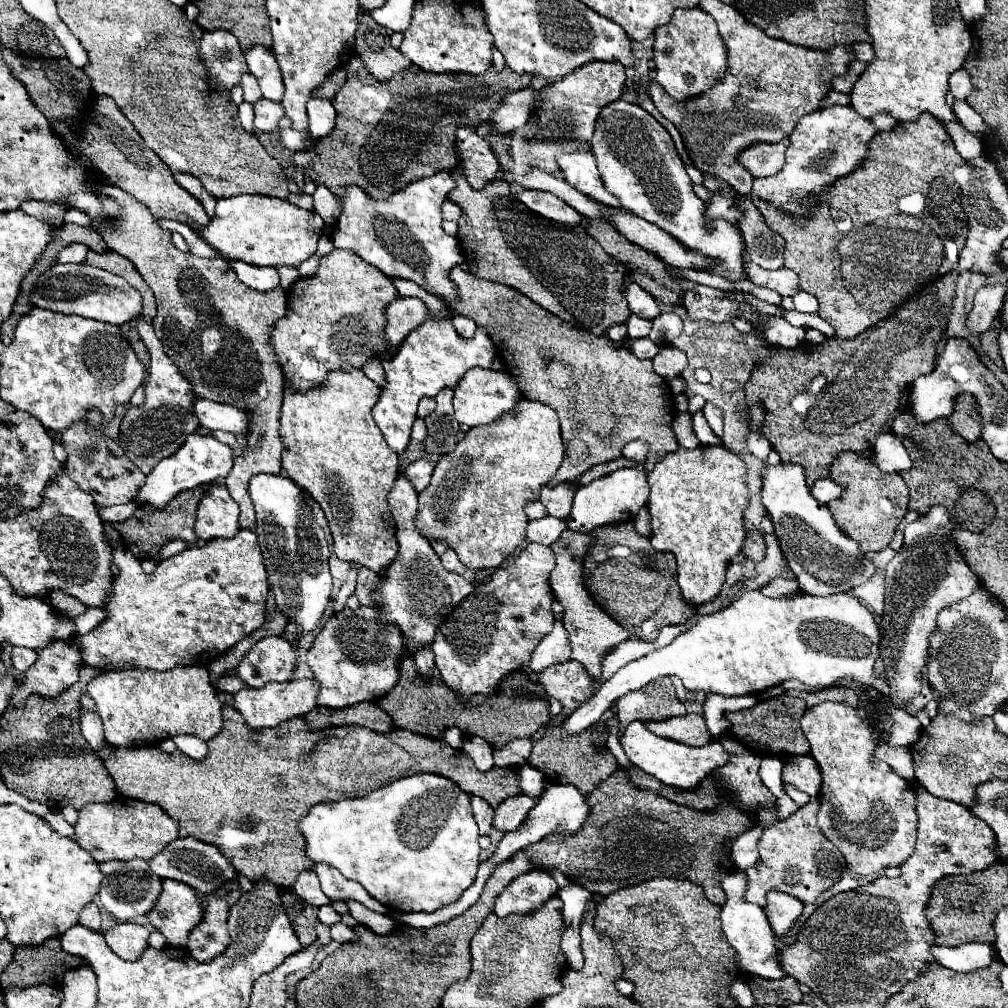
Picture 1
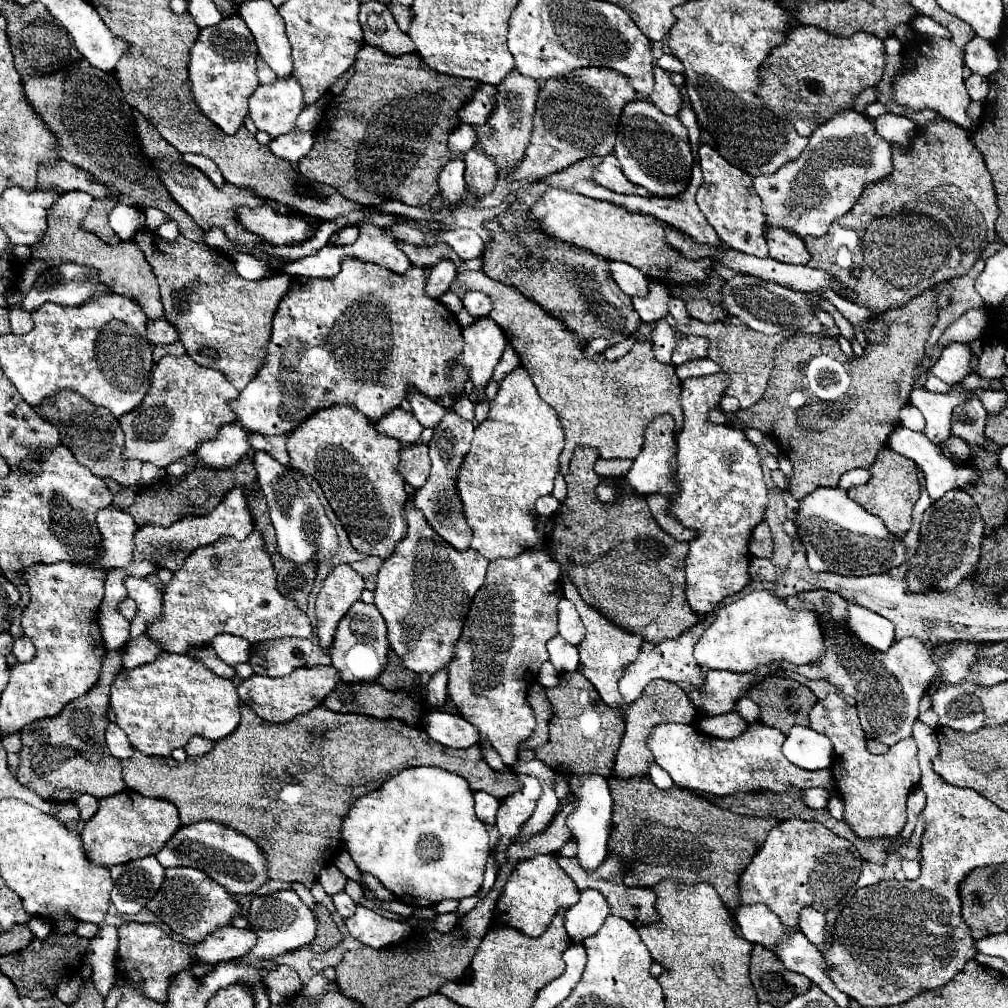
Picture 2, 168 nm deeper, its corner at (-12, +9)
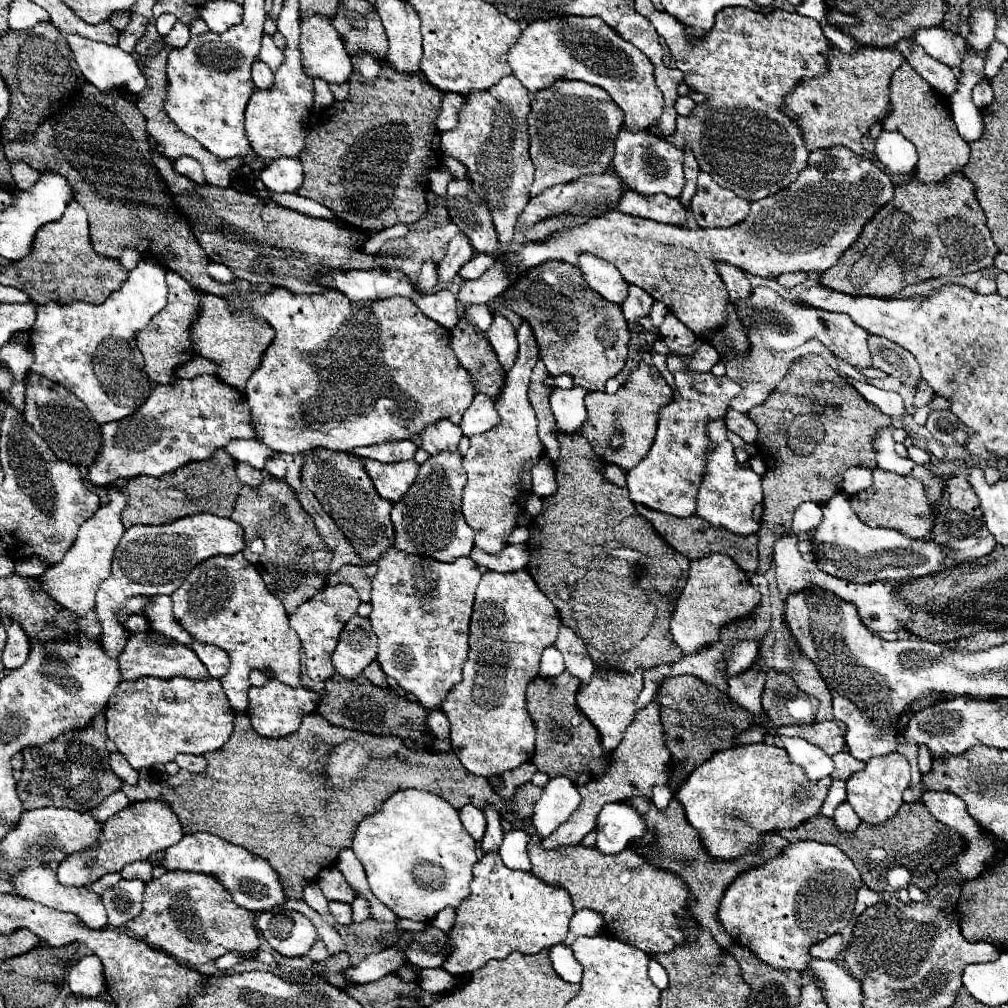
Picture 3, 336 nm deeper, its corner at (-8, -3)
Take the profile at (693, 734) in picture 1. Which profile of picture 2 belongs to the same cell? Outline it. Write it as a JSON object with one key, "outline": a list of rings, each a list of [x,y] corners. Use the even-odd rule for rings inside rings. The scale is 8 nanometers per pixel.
{"outline":[[[725,713],[725,715],[715,715],[715,717],[705,717],[697,721],[697,727],[711,737],[735,739],[749,727],[749,723],[743,721],[739,713]]]}

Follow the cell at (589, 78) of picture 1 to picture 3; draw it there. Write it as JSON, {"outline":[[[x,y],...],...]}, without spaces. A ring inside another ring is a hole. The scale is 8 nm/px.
{"outline":[[[559,79],[549,89],[543,89],[535,95],[527,123],[529,123],[529,137],[531,137],[529,153],[531,153],[531,161],[535,165],[535,181],[533,181],[531,197],[535,197],[549,187],[577,181],[583,175],[605,173],[613,159],[613,141],[615,141],[619,129],[623,127],[623,111],[609,97],[609,93],[605,89],[589,85],[585,81]]]}

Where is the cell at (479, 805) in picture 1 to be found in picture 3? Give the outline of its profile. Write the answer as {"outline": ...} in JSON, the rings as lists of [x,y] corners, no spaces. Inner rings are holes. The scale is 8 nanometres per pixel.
{"outline":[[[465,805],[461,811],[461,821],[463,821],[463,827],[469,831],[469,835],[475,839],[475,841],[481,841],[483,839],[483,833],[485,833],[485,813],[473,805]]]}

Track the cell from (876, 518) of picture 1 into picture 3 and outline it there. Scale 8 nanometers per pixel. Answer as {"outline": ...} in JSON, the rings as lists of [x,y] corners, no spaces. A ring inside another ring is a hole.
{"outline":[[[879,467],[873,469],[873,485],[861,493],[851,495],[849,503],[851,503],[851,509],[857,513],[857,517],[865,525],[895,529],[909,539],[925,537],[935,523],[933,507],[931,507],[929,499],[925,497],[923,485],[913,477],[889,473],[889,471],[883,471]]]}

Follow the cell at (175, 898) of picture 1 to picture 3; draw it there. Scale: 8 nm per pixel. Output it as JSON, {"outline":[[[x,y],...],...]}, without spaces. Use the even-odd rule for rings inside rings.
{"outline":[[[183,871],[165,873],[147,883],[143,901],[141,915],[127,923],[127,927],[147,943],[181,957],[189,965],[207,963],[233,949],[243,957],[251,957],[251,953],[259,949],[251,911],[237,907],[223,885],[217,885],[209,875]]]}

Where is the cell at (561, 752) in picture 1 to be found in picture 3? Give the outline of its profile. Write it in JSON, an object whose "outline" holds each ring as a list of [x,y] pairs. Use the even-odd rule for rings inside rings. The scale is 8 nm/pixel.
{"outline":[[[565,671],[563,675],[551,679],[535,677],[535,681],[531,681],[531,685],[527,687],[527,711],[537,729],[533,763],[551,779],[563,775],[573,783],[577,783],[577,777],[581,773],[589,773],[591,777],[607,773],[611,763],[611,755],[605,753],[601,745],[601,735],[595,733],[597,727],[577,707],[579,685],[581,681]]]}

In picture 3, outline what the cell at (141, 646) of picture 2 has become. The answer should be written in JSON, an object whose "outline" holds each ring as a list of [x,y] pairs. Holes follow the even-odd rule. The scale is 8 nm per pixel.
{"outline":[[[145,631],[145,633],[133,633],[129,635],[129,641],[123,649],[123,653],[117,657],[119,661],[119,671],[121,671],[121,681],[131,681],[139,679],[145,675],[155,675],[161,679],[171,679],[171,677],[189,677],[195,681],[203,681],[209,677],[207,667],[199,661],[195,653],[187,645],[181,645],[177,641],[171,641],[159,633]]]}

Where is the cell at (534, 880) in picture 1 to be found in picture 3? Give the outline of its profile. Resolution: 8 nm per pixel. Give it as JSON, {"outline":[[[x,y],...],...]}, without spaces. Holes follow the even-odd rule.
{"outline":[[[497,851],[485,853],[485,857],[475,863],[473,875],[471,895],[459,905],[455,925],[449,931],[453,947],[443,963],[445,971],[451,975],[471,973],[489,959],[501,959],[511,951],[539,953],[563,941],[575,913],[565,889],[543,883],[531,871],[513,871],[505,867]]]}

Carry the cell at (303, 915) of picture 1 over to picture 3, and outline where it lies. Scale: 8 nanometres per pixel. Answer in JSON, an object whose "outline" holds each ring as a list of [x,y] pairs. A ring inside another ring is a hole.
{"outline":[[[335,953],[335,955],[329,955],[327,959],[323,961],[317,961],[311,965],[311,971],[321,975],[325,981],[329,981],[331,985],[339,987],[339,989],[345,989],[349,985],[347,979],[343,979],[341,971],[349,967],[349,955],[347,953]]]}

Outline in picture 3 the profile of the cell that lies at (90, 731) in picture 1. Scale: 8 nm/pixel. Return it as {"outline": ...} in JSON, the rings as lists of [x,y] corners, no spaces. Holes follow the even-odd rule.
{"outline":[[[113,751],[113,753],[109,753],[109,767],[113,769],[113,773],[115,773],[119,779],[127,781],[129,785],[135,785],[139,773],[127,763],[127,759],[123,757],[121,751]]]}

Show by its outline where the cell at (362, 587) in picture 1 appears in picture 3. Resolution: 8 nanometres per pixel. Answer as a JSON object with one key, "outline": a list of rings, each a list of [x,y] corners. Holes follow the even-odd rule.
{"outline":[[[345,565],[341,567],[335,575],[327,579],[327,583],[337,585],[337,583],[349,583],[361,597],[361,601],[369,601],[371,597],[371,579],[377,573],[377,565],[365,565],[365,567],[355,567],[355,565]]]}

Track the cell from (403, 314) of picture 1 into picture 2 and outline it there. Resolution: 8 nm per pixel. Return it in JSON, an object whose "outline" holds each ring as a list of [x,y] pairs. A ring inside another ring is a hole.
{"outline":[[[439,261],[439,265],[435,265],[435,269],[429,271],[429,281],[427,281],[427,295],[431,297],[439,297],[443,295],[451,281],[455,279],[455,265],[451,265],[451,261]]]}

